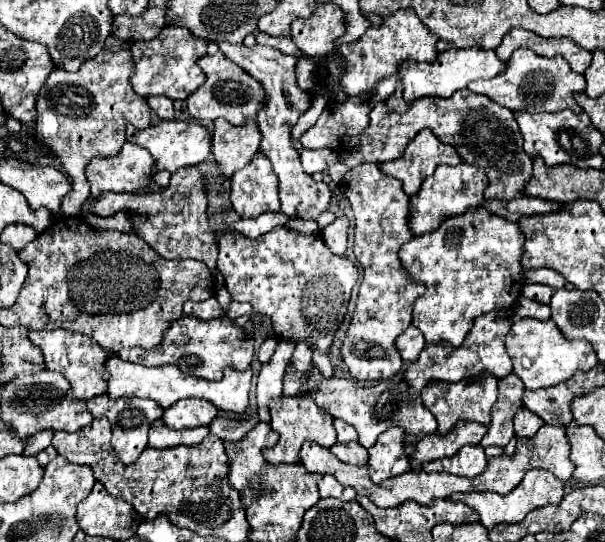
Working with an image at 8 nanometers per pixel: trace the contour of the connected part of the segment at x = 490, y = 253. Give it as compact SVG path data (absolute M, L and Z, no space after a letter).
M472 208L472 212L448 218L438 230L430 234L414 236L410 242L406 242L400 248L398 258L408 278L414 282L422 282L426 286L424 294L418 297L413 305L411 324L424 334L428 344L448 342L454 348L458 348L462 346L464 336L468 334L478 316L488 314L498 306L504 306L510 298L512 304L516 302L516 296L520 296L522 292L522 280L520 280L522 244L524 244L524 234L516 222L492 216L484 208Z

